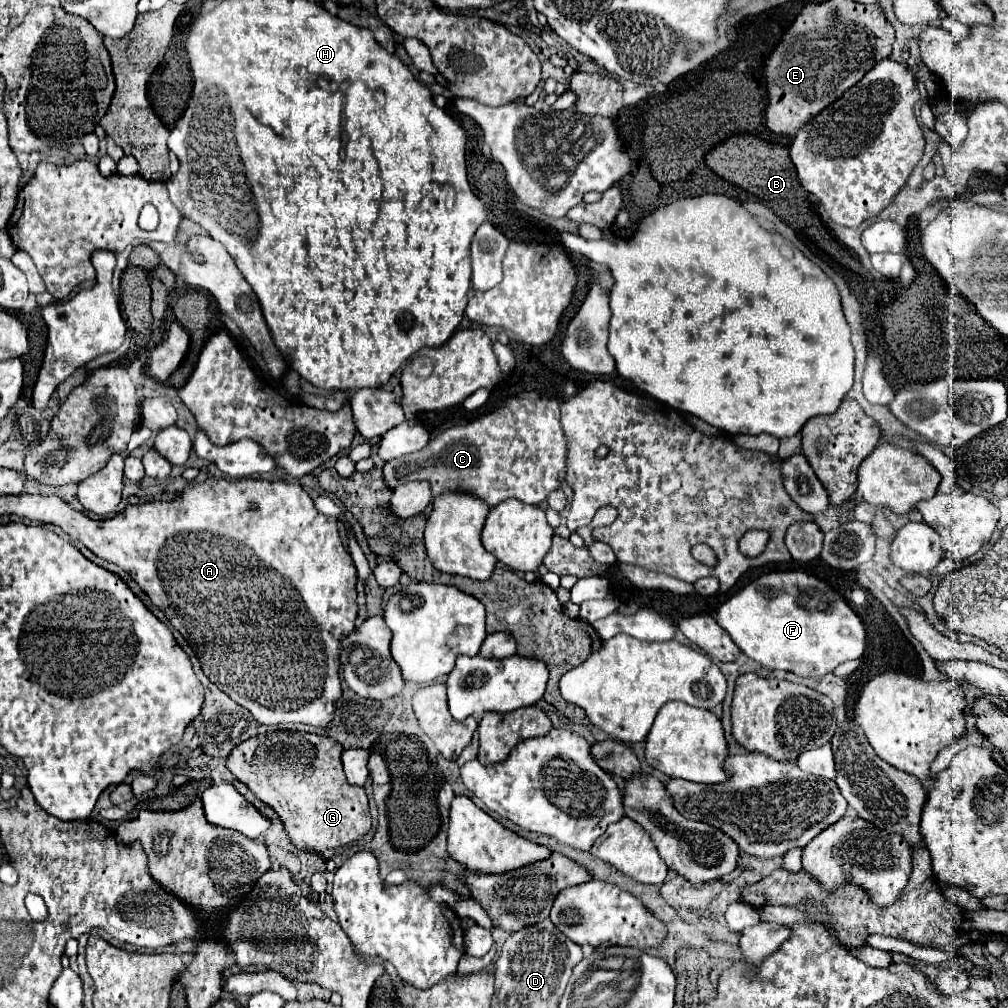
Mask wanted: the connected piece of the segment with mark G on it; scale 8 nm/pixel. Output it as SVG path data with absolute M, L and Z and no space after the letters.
M273 731L233 747L227 769L281 819L291 843L303 853L323 853L361 839L371 829L367 793L347 783L339 741L295 731Z

